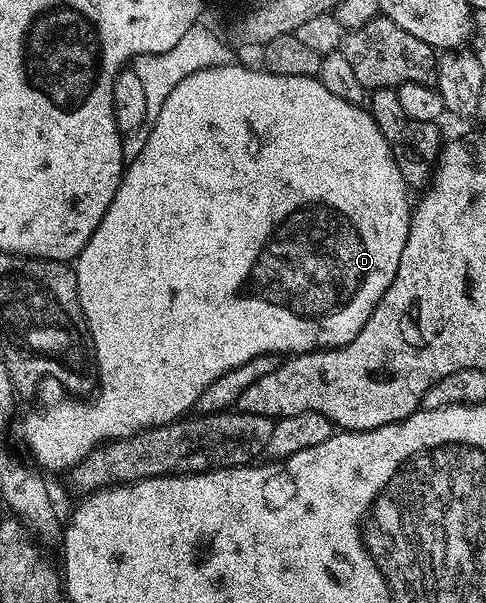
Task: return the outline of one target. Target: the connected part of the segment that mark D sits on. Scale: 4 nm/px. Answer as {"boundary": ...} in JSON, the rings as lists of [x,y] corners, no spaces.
{"boundary":[[[234,63],[225,66],[209,66],[208,69],[199,70],[189,75],[183,82],[178,83],[176,90],[161,105],[159,117],[150,126],[149,139],[145,143],[144,149],[123,170],[119,193],[113,195],[113,203],[109,203],[109,211],[105,211],[101,223],[97,223],[97,231],[93,231],[89,243],[85,243],[83,250],[73,261],[81,307],[87,320],[87,327],[91,331],[93,364],[97,370],[97,392],[90,398],[90,400],[92,399],[91,405],[75,405],[74,401],[76,400],[72,396],[61,392],[59,385],[55,384],[54,381],[46,380],[37,394],[38,400],[43,400],[43,406],[36,413],[27,413],[23,417],[23,441],[27,444],[32,459],[40,465],[40,467],[38,466],[40,470],[63,469],[63,471],[70,471],[77,463],[86,459],[93,450],[100,448],[106,442],[120,441],[122,437],[132,437],[135,433],[142,433],[145,429],[161,427],[162,425],[168,425],[171,421],[180,420],[198,406],[201,391],[205,391],[205,387],[209,387],[209,383],[213,383],[213,379],[221,379],[221,375],[225,375],[225,371],[233,371],[233,367],[241,367],[241,363],[249,363],[249,359],[257,359],[257,355],[262,353],[294,355],[297,353],[311,353],[315,349],[336,349],[342,345],[348,345],[361,331],[361,327],[365,327],[365,323],[369,319],[369,315],[373,315],[381,295],[385,295],[389,283],[393,283],[393,275],[397,275],[399,256],[405,247],[405,239],[409,235],[413,201],[412,198],[407,198],[409,186],[405,183],[405,179],[393,159],[393,151],[385,145],[385,135],[381,135],[377,123],[362,104],[355,104],[347,102],[343,98],[338,98],[331,91],[327,91],[321,81],[314,77],[268,73],[259,67],[250,69],[247,65]]]}

